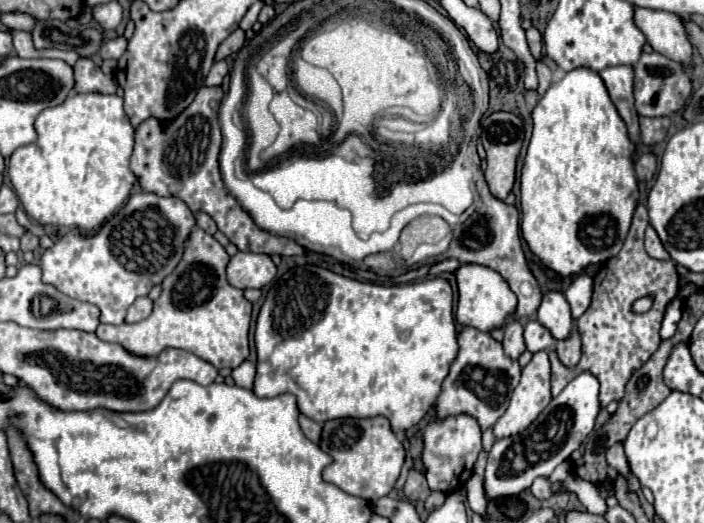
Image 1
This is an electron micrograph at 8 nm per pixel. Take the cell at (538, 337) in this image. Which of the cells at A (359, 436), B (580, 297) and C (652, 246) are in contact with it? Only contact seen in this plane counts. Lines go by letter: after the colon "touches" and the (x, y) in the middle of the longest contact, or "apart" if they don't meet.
A: apart
B: apart
C: apart

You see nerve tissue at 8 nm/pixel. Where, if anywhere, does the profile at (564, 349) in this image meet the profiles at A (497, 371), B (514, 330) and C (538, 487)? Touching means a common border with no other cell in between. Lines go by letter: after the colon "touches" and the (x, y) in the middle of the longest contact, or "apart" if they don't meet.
A: apart
B: apart
C: apart

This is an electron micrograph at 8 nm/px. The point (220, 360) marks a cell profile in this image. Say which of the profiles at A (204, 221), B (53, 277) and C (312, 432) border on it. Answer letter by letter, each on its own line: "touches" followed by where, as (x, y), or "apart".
A: touches (204, 230)
B: touches (180, 256)
C: apart

